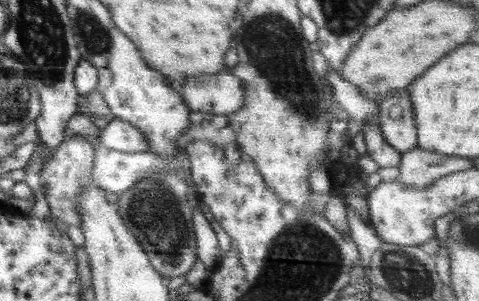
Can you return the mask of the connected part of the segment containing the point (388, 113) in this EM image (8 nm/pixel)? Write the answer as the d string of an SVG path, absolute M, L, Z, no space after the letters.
M407 89L394 91L378 104L384 139L402 154L418 147L417 127Z

